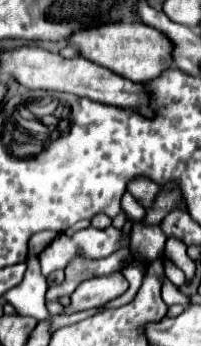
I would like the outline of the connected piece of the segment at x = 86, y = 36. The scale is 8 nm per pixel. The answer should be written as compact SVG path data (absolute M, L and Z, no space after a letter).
M129 21L129 23L107 23L101 27L93 27L87 31L79 31L77 35L73 35L73 39L79 47L79 53L101 65L107 67L111 71L115 71L121 77L127 77L135 83L145 83L151 79L161 77L167 69L171 69L173 65L173 43L155 27L137 23L137 21Z

